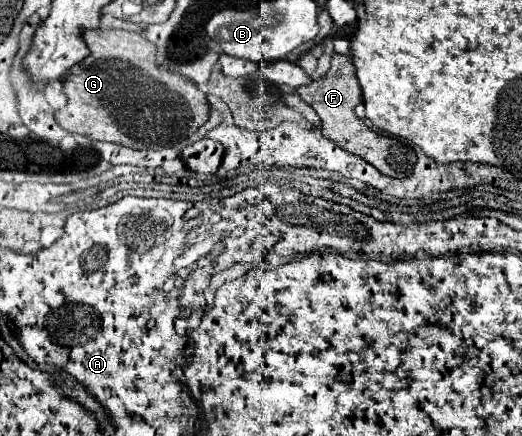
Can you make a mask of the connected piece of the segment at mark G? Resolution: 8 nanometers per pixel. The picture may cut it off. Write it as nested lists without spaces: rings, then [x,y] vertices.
[[[86,29],[84,43],[90,49],[90,55],[80,61],[64,77],[62,91],[68,97],[66,107],[54,113],[58,125],[70,133],[78,133],[98,141],[110,141],[132,149],[162,149],[176,145],[188,135],[196,133],[200,125],[204,125],[210,117],[210,103],[204,93],[200,93],[188,79],[168,69],[156,65],[156,47],[148,43],[138,33],[122,31],[122,29]]]

